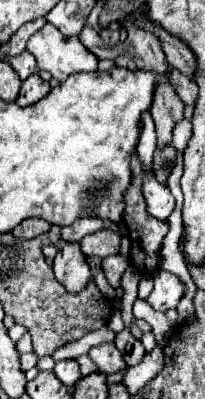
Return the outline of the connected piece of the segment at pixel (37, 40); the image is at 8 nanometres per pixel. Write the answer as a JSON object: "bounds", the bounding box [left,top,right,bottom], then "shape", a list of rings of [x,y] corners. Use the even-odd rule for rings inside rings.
{"bounds":[26,23,98,83],"shape":[[[46,23],[30,37],[26,51],[34,55],[40,71],[48,71],[60,83],[72,73],[96,71],[98,59],[78,41],[78,37],[64,37],[54,25]]]}

